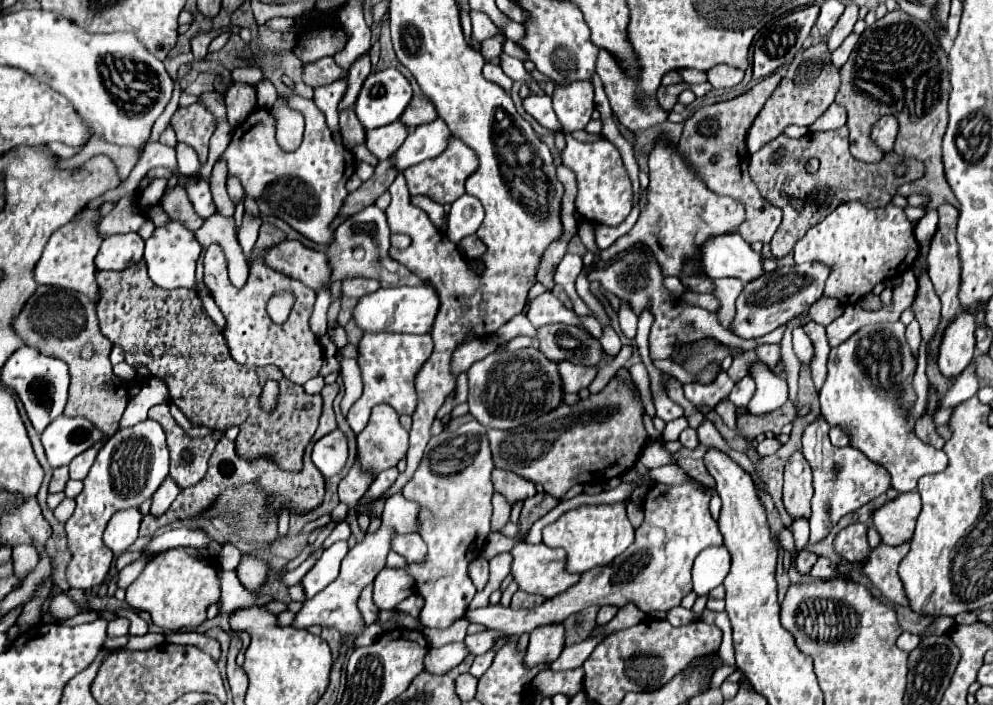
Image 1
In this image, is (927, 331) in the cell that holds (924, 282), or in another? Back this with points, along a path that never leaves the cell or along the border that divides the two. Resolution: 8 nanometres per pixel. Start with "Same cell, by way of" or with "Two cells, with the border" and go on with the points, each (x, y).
Same cell, by way of (925, 307)

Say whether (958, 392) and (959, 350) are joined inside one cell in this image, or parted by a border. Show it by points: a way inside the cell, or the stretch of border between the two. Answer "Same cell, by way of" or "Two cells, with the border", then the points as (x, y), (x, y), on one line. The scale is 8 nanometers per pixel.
Two cells, with the border (953, 381), (959, 375), (961, 375), (961, 373), (972, 362), (974, 362)

